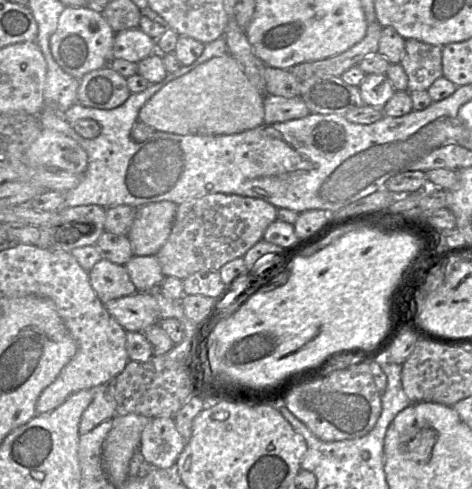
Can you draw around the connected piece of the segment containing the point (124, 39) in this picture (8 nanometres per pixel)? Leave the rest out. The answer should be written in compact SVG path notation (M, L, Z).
M132 28L115 34L112 56L140 62L157 52L157 42L140 28Z

